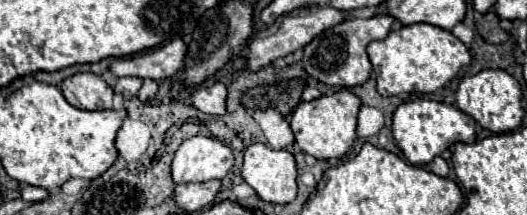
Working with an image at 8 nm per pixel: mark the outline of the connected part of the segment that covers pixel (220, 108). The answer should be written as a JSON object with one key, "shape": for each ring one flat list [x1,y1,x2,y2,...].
{"shape":[[214,83,210,87,198,87,192,93,192,105,208,115,224,115,226,113,226,87,222,83]]}

